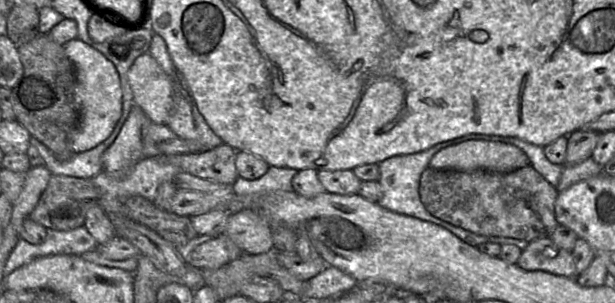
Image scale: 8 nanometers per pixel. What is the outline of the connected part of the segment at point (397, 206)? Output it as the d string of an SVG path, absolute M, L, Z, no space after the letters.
M449 140L446 142L439 143L422 152L417 152L408 155L393 156L383 160L382 162L377 163L379 165L380 172L378 182L382 189L382 196L378 201L378 205L391 212L414 217L419 220L431 222L433 224L441 226L449 232L451 232L456 237L458 237L464 243L476 248L479 245L485 243L495 243L499 244L500 246L505 244L511 244L517 246L521 251L523 251L528 245L527 241L507 237L477 235L462 228L453 226L443 220L440 220L432 216L425 209L419 196L419 182L421 175L423 171L428 167L429 162L431 158L435 155L434 153L436 153L436 151L440 151L441 149L444 149L452 145L456 145L456 142L453 142L453 140Z

